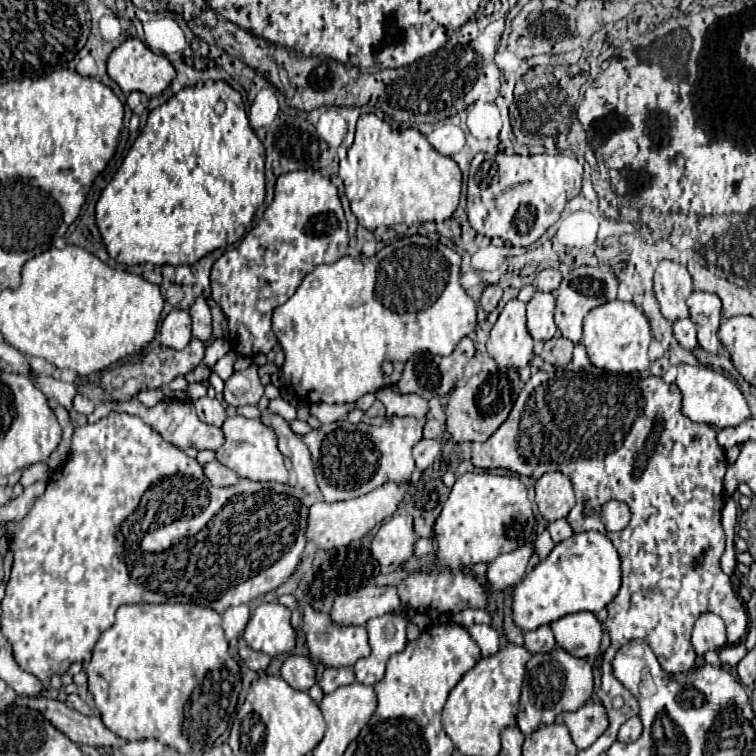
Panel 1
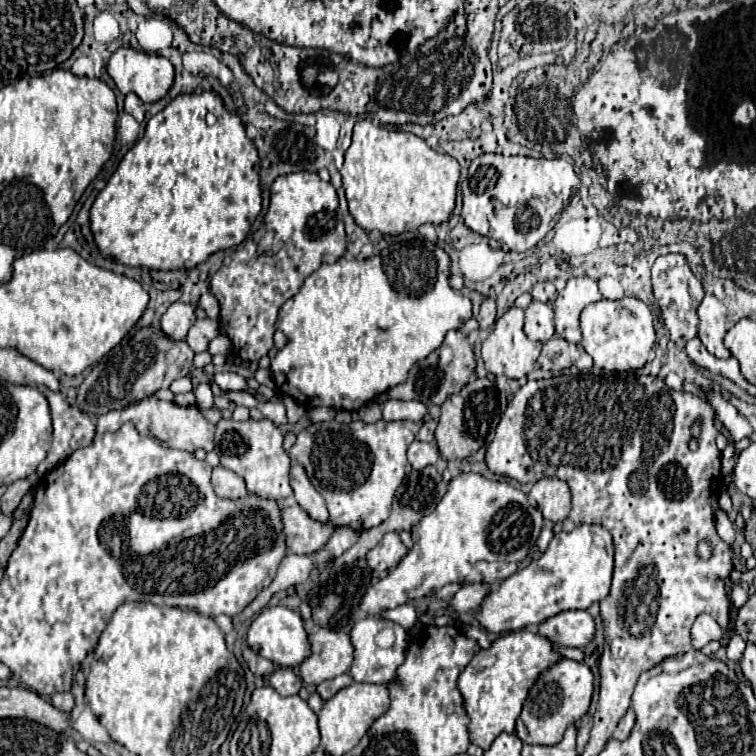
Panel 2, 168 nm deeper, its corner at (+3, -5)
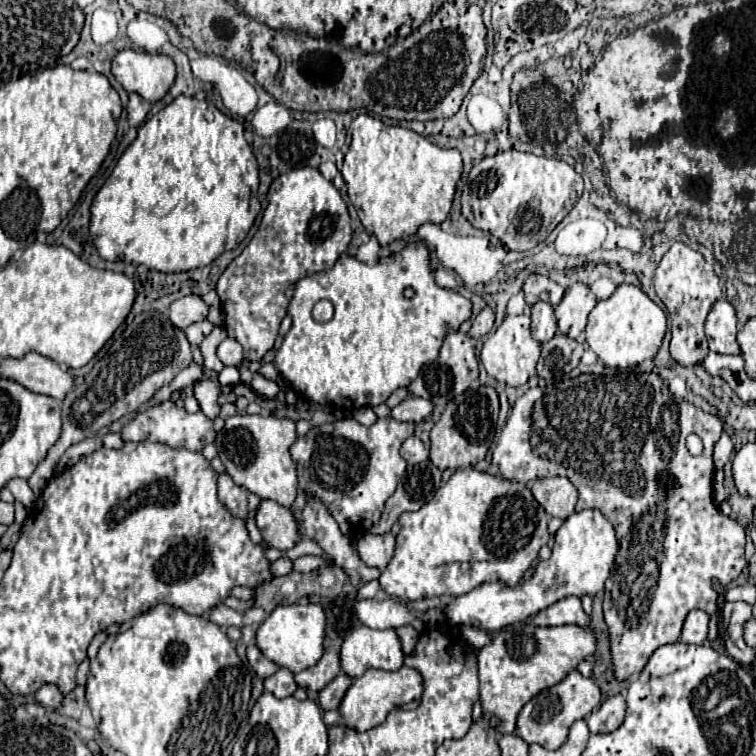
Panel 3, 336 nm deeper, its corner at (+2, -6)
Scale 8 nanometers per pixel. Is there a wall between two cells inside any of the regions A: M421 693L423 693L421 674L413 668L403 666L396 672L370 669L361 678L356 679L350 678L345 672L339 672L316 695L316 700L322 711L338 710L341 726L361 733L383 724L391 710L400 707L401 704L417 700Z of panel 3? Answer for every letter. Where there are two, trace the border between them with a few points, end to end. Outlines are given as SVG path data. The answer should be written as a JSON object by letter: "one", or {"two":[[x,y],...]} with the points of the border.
{"A":{"two":[[353,679],[343,694],[336,709]]}}

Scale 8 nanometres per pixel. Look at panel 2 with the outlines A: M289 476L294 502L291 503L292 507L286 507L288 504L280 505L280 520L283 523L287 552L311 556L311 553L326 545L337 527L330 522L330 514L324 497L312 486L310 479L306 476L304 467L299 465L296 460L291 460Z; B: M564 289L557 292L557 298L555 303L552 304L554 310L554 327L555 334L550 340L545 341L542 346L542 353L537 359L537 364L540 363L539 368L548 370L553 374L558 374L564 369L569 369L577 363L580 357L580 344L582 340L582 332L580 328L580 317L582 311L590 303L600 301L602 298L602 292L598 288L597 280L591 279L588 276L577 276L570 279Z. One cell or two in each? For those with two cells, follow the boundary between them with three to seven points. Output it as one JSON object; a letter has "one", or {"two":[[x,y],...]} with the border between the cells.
{"A":{"two":[[293,502],[311,518],[320,522],[329,522]]},"B":{"two":[[555,334],[567,340],[579,345]]}}

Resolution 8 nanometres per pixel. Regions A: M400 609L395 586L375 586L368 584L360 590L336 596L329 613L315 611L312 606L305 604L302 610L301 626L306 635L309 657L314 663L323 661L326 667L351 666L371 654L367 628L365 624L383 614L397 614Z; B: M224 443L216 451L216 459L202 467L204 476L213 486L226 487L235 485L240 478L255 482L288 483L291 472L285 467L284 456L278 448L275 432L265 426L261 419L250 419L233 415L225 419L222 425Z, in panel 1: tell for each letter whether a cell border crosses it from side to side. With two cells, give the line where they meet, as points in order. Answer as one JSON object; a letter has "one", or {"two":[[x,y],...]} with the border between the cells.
{"A":{"two":[[328,613],[328,617],[338,625],[364,626]]},"B":{"two":[[216,459],[226,465],[239,478]]}}

